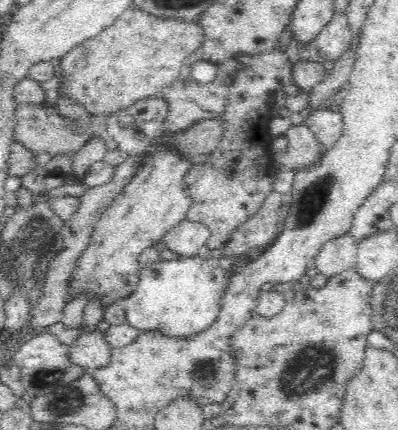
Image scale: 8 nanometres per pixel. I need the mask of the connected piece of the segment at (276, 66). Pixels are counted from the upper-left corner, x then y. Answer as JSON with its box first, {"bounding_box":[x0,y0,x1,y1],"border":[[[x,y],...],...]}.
{"bounding_box":[183,45,294,255],"border":[[[277,45],[257,55],[241,54],[241,69],[227,87],[225,111],[220,116],[222,137],[211,151],[207,163],[192,164],[183,177],[183,189],[189,196],[190,207],[185,219],[201,222],[209,228],[210,238],[205,247],[213,255],[222,249],[230,234],[256,215],[274,189],[274,152],[271,144],[275,137],[267,131],[266,121],[275,113],[273,95],[277,89],[292,84],[294,64]]]}

